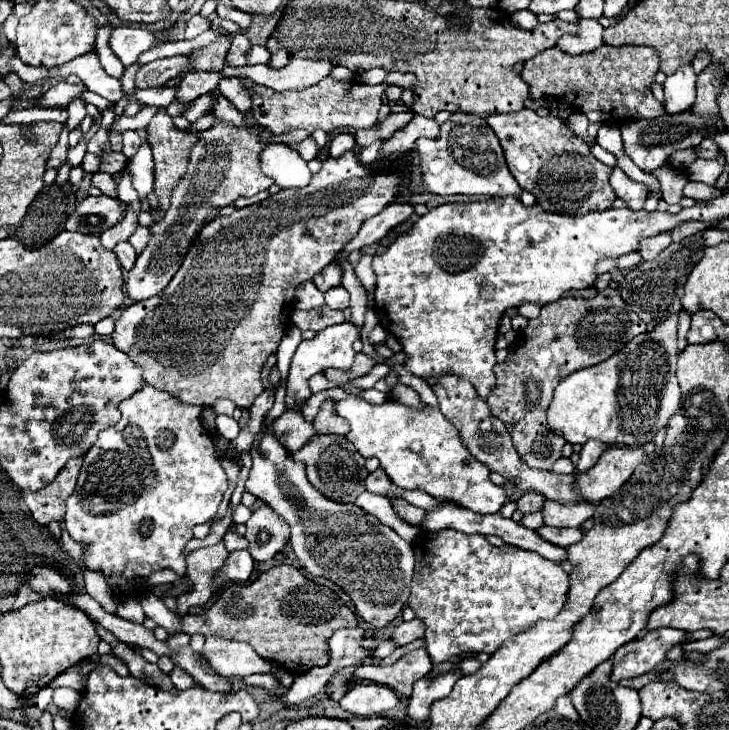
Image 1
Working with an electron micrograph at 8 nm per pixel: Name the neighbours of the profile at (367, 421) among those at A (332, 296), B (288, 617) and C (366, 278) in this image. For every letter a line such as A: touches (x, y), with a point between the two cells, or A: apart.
A: apart
B: apart
C: apart

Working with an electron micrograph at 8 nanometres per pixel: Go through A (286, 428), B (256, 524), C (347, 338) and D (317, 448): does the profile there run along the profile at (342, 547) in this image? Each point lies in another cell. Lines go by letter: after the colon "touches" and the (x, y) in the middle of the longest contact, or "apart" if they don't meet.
A: touches (274, 435)
B: touches (284, 520)
C: touches (286, 394)
D: touches (314, 487)

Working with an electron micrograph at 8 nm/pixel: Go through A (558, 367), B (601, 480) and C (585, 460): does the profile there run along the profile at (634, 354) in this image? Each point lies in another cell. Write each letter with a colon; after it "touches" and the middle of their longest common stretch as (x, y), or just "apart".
A: touches (570, 375)
B: touches (632, 446)
C: touches (596, 440)

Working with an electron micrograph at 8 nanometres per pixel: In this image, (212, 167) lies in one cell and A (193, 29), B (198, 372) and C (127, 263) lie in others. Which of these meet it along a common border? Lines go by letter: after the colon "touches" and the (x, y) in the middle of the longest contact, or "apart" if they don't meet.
A: apart
B: touches (183, 258)
C: touches (134, 264)

